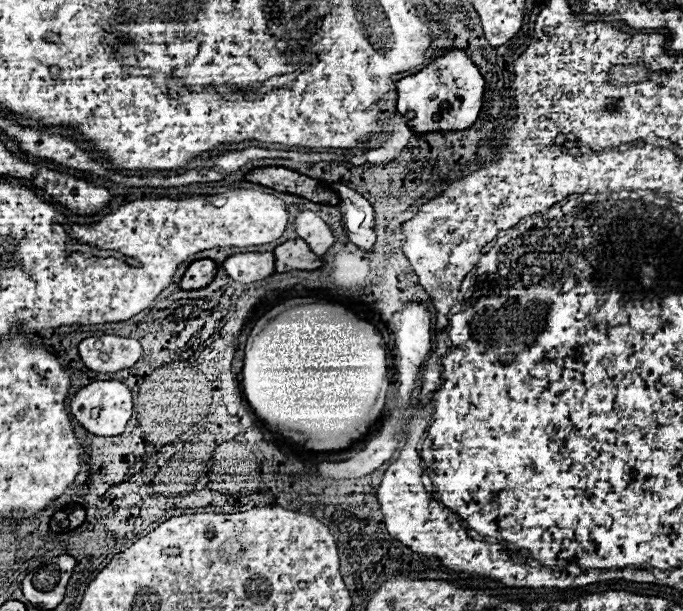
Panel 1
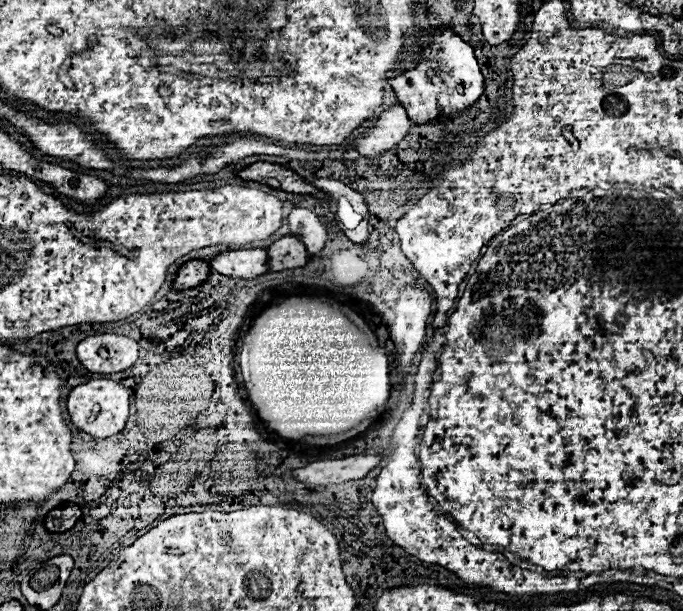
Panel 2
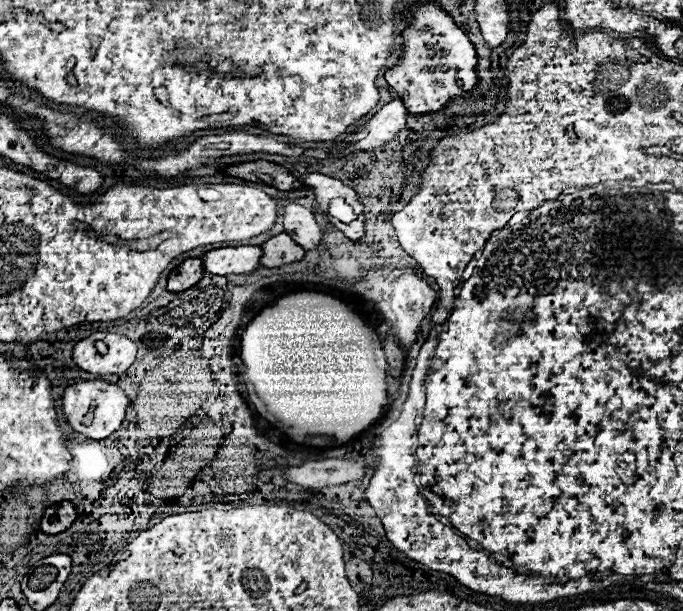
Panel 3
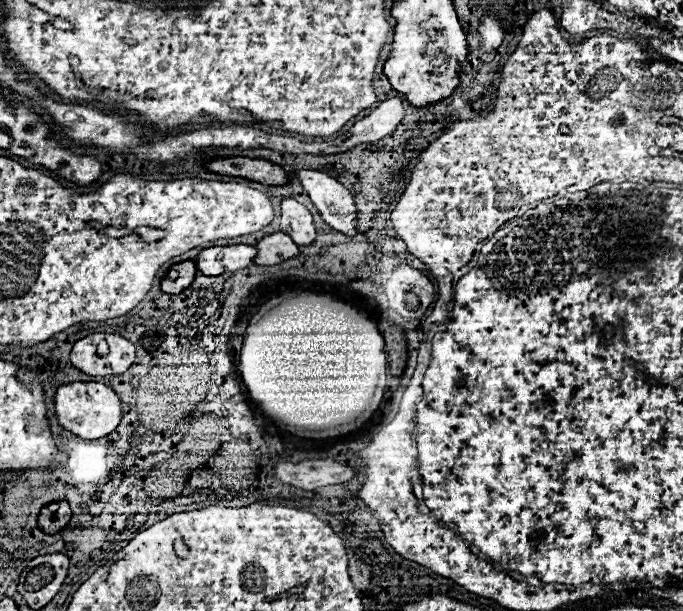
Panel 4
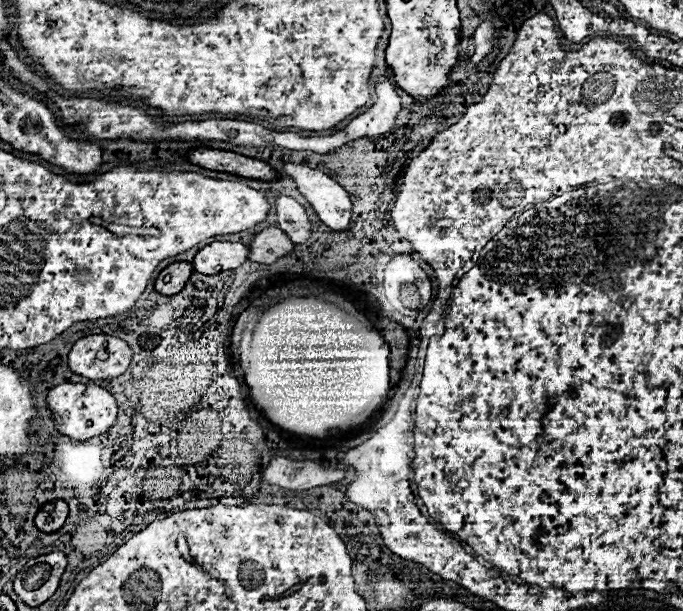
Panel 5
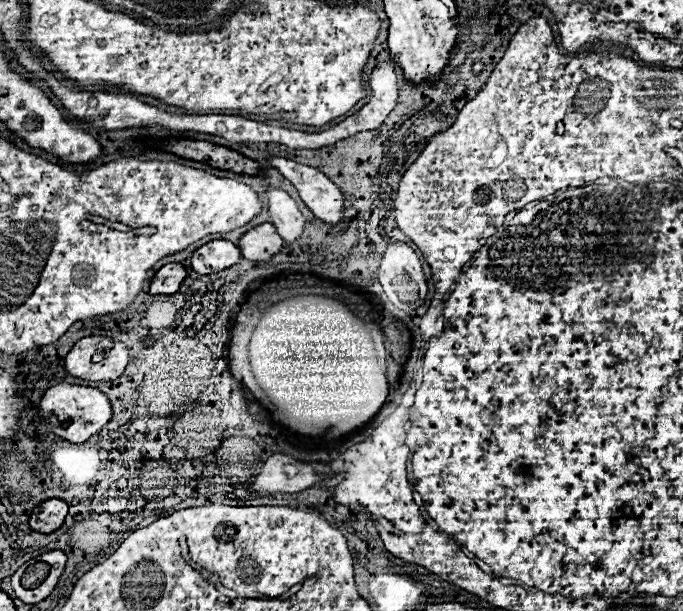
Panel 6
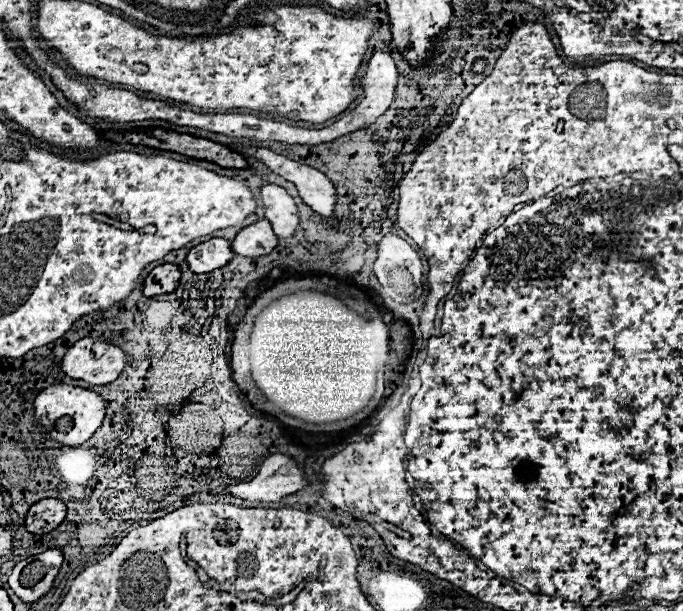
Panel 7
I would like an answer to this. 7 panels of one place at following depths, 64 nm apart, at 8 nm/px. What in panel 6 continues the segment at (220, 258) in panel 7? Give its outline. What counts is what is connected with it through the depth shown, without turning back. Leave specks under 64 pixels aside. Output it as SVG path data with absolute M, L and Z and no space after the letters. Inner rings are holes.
M212 240L194 252L190 262L198 274L212 274L238 264L240 258L242 258L242 250L234 242Z

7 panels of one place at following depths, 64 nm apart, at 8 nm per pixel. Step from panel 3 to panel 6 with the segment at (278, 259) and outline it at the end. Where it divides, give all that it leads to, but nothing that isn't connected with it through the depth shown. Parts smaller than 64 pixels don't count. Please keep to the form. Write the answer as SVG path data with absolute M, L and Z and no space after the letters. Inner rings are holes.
M262 224L262 226L246 232L240 238L238 246L242 248L242 256L246 260L266 262L284 248L284 240L278 236L278 232L272 224Z

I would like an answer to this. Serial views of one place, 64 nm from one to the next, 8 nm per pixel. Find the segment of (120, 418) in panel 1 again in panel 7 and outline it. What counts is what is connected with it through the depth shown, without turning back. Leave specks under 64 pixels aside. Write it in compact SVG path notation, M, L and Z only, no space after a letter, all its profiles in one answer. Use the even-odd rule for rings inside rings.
M58 384L58 386L48 386L38 394L38 398L34 400L34 412L36 412L36 420L42 424L46 424L48 420L56 422L62 416L70 416L74 420L74 426L66 432L66 436L54 436L54 440L66 446L78 446L86 442L102 426L106 416L106 406L104 406L104 398L98 392L78 388L78 386Z

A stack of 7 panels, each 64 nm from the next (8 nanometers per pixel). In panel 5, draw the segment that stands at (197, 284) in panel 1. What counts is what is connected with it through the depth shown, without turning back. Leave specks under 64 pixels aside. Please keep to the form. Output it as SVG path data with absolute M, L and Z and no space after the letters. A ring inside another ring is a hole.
M174 262L160 272L154 290L164 296L174 296L186 286L192 272L194 272L194 266L190 262Z

